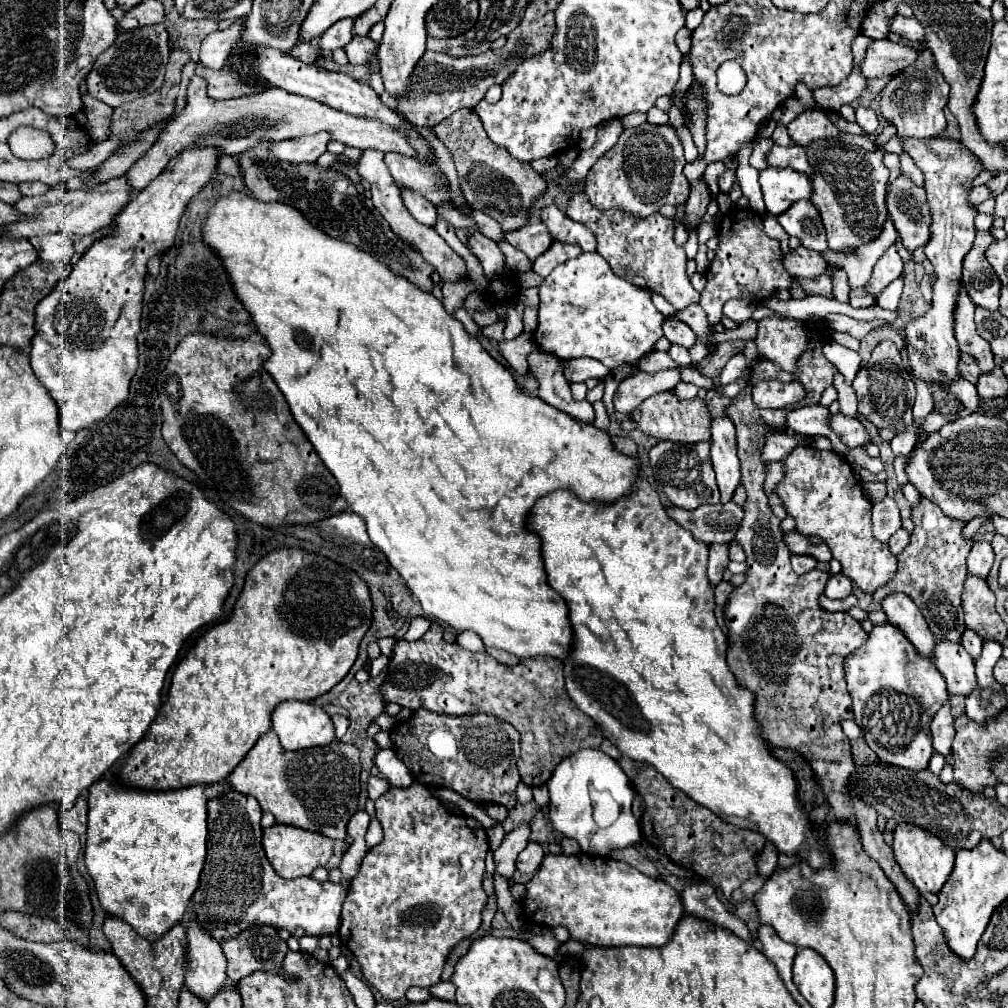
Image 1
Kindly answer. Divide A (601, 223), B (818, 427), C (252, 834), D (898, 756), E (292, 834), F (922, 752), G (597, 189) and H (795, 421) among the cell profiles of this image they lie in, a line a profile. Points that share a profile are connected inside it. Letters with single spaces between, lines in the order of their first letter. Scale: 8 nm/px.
A
B H
C
D F
E
G

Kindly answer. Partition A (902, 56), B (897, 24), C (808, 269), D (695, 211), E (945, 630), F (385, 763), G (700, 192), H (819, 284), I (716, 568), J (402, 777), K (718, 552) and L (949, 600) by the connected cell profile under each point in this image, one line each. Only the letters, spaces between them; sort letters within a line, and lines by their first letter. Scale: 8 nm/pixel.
A
B
C
D G
E L
F J
H
I K

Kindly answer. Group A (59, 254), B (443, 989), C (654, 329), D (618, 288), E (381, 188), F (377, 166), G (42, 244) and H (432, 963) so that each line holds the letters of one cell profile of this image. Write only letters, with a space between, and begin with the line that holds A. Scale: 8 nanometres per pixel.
A G
B
C D
E F
H

